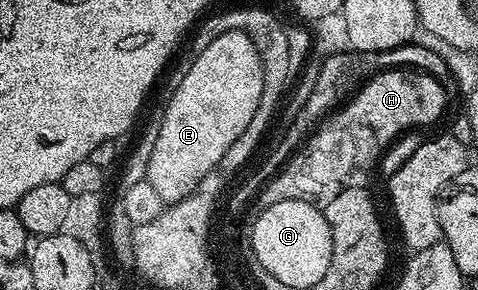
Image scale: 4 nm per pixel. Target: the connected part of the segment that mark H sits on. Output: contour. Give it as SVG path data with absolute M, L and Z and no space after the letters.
M408 66L376 73L324 120L299 150L293 151L284 167L260 189L258 200L267 206L277 204L281 198L331 198L347 188L365 187L372 167L379 162L391 140L398 139L407 128L424 128L443 114L444 92L445 85L439 84L429 72Z

